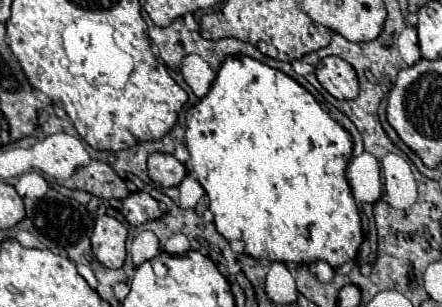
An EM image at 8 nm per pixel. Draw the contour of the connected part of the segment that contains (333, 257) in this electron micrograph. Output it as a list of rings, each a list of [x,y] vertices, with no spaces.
[[[243,54],[227,56],[207,96],[187,110],[185,144],[191,154],[189,164],[209,196],[219,234],[229,242],[243,242],[249,256],[295,264],[325,260],[333,268],[357,256],[363,232],[359,208],[345,178],[347,158],[353,152],[351,134],[291,76]]]

